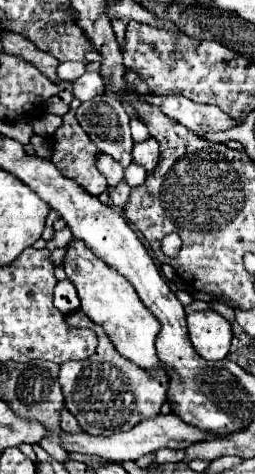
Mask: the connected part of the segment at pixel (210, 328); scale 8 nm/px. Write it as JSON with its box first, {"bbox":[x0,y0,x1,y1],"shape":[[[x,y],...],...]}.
{"bbox":[187,310,231,362],"shape":[[[201,310],[187,316],[189,338],[199,356],[217,362],[229,354],[231,346],[231,322],[213,310]]]}

